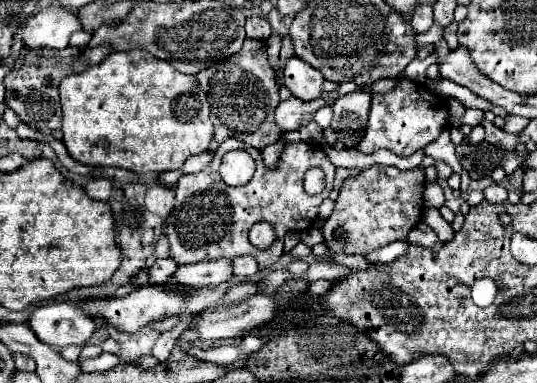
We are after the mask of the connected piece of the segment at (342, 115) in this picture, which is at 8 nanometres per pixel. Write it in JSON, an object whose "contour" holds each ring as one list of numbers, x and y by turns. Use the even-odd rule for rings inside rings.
{"contour":[[353,91,333,105,331,129,337,133,337,139,347,147,355,147,367,129,367,115,371,105,371,93]]}

